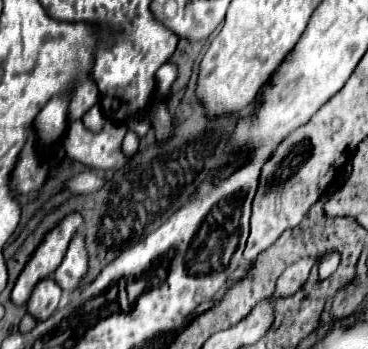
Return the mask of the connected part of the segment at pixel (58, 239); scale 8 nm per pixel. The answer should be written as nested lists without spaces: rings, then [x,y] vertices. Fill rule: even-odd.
[[[70,214],[44,238],[44,242],[36,248],[30,262],[16,280],[16,304],[26,304],[36,282],[46,280],[54,274],[54,270],[64,260],[70,240],[80,230],[82,230],[82,216]]]

